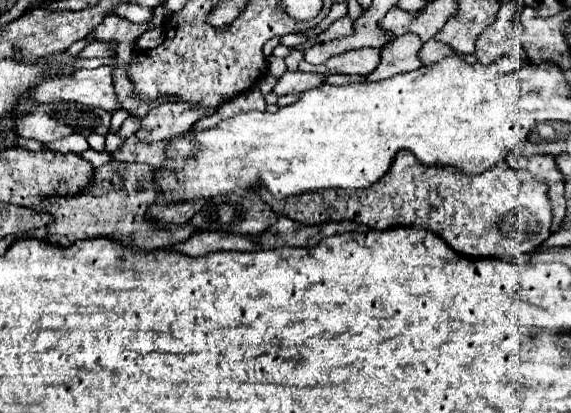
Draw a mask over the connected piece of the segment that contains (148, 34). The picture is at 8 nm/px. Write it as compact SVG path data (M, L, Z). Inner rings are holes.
M151 27L151 29L147 29L141 37L137 37L137 39L133 41L133 47L139 49L139 51L149 51L149 49L161 45L161 43L163 43L163 37L165 37L165 35L163 35L163 29Z

